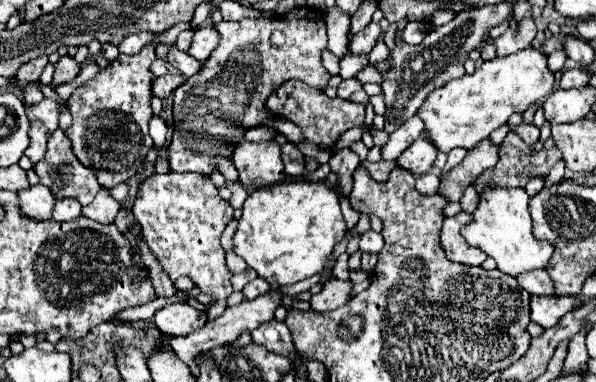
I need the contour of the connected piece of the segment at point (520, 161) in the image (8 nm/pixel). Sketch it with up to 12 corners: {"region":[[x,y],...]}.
{"region":[[515,132],[499,162],[473,186],[525,186],[559,162],[555,146],[535,152]]}

